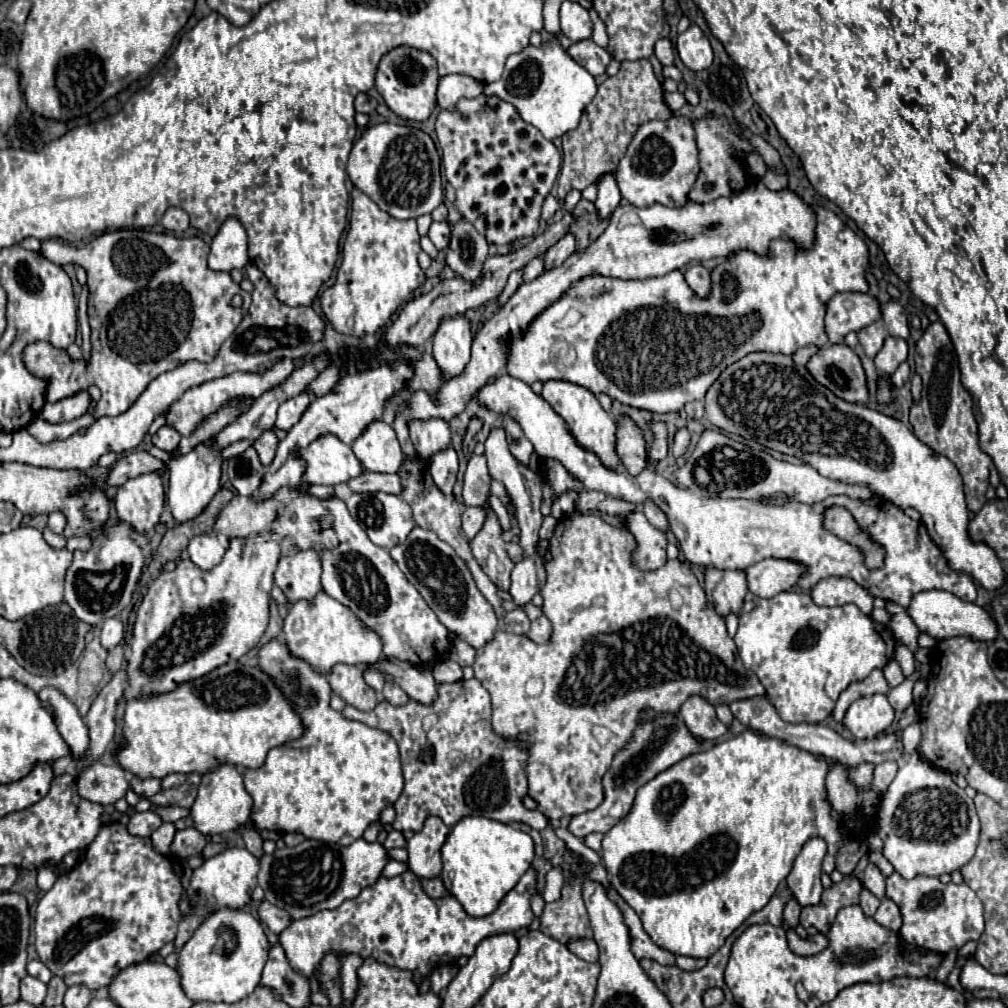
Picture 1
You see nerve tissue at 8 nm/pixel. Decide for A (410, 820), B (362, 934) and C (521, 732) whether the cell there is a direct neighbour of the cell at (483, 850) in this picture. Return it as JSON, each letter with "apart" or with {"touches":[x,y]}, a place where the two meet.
{"A":{"touches":[483,816]},"B":{"touches":[495,907]},"C":"apart"}

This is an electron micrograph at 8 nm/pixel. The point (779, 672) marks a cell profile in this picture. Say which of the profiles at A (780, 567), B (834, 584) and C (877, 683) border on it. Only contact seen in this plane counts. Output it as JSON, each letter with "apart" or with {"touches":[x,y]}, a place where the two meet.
{"A":{"touches":[776,594]},"B":{"touches":[838,604]},"C":{"touches":[849,685]}}

